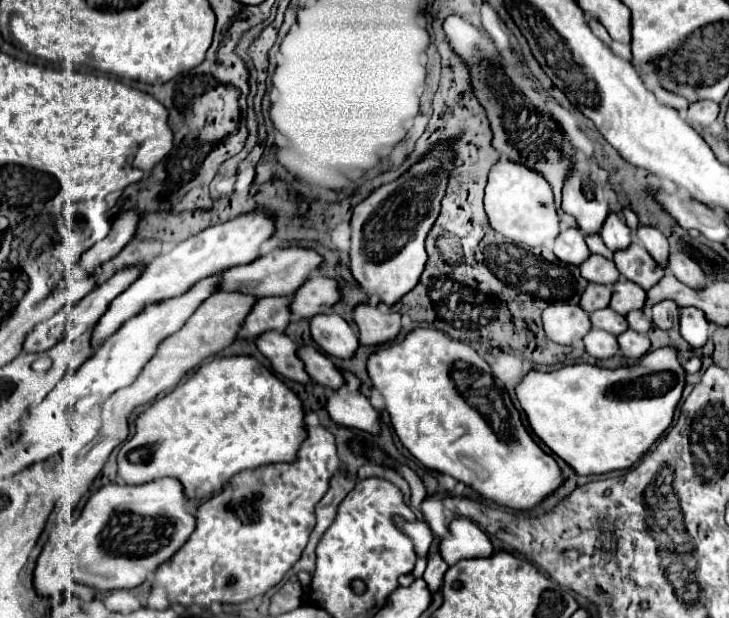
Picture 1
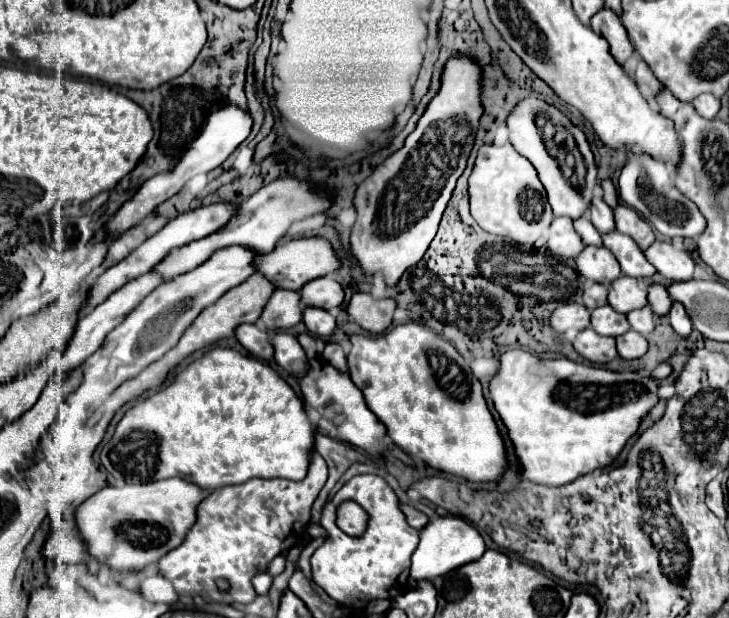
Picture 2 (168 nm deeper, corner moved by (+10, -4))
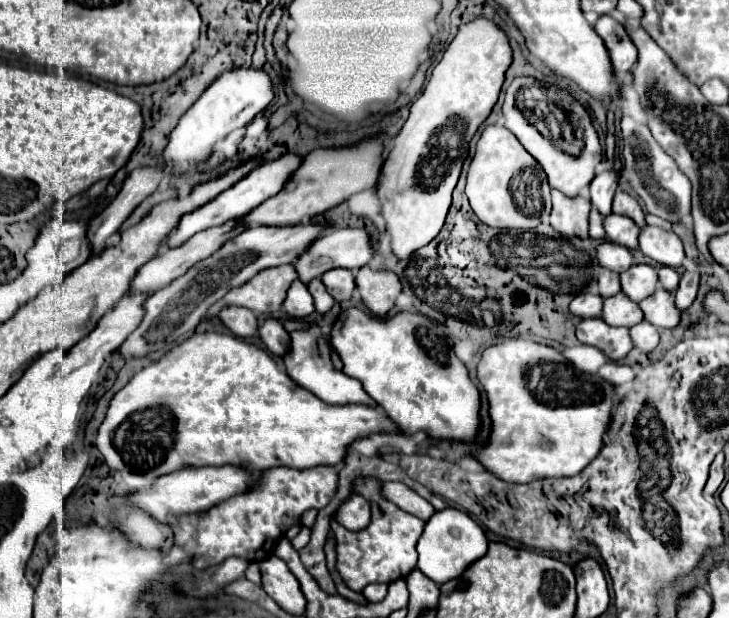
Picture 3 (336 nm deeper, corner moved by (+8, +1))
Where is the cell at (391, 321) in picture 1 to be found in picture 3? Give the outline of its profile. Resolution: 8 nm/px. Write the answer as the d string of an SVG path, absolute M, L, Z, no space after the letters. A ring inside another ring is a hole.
M362 267L358 271L356 285L360 289L362 301L374 315L386 315L402 291L402 283L396 273L374 271L370 267Z

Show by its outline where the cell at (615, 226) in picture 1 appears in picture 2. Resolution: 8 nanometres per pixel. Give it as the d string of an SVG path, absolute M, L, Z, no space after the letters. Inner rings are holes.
M594 198L594 200L592 200L590 220L592 220L594 228L596 228L600 234L610 234L610 232L616 230L614 212L610 210L610 206L608 206L602 198Z

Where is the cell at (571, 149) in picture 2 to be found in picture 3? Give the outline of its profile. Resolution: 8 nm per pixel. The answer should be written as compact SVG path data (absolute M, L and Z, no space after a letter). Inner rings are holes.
M516 77L506 91L506 101L502 107L504 119L506 119L504 125L518 137L518 141L530 151L530 155L534 155L534 159L538 159L538 163L546 171L548 181L554 189L562 191L564 195L580 195L594 179L594 169L602 161L600 139L598 139L596 129L592 127L592 119L590 119L588 111L574 99L574 111L578 111L578 115L582 115L582 151L578 151L578 155L570 155L570 151L562 151L562 147L558 147L558 143L550 143L550 139L546 139L546 135L542 135L540 131L534 131L534 127L530 127L530 123L526 123L526 119L522 119L522 113L514 113L514 95L518 95L518 87L522 87L522 77Z

